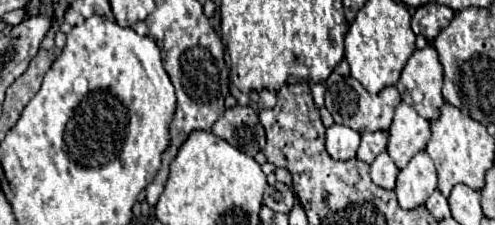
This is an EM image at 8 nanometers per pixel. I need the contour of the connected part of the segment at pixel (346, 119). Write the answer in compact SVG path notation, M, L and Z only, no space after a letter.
M333 72L325 80L325 88L327 88L325 90L325 106L331 112L333 120L337 124L343 124L343 126L349 126L349 128L357 130L359 134L387 130L391 126L391 122L393 122L395 108L401 102L401 96L399 96L399 92L397 92L395 86L387 86L379 94L371 96L367 90L357 88L357 80L353 80L351 76L341 76L337 72Z

